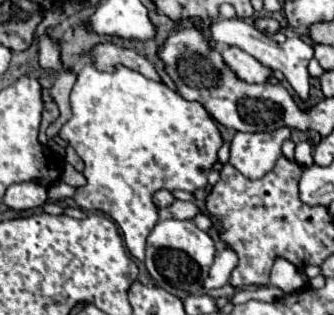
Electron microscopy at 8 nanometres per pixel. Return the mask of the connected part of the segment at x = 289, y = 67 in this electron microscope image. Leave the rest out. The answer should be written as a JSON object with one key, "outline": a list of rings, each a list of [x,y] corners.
{"outline":[[[235,17],[235,19],[215,19],[209,27],[209,33],[213,37],[213,41],[217,45],[229,45],[229,47],[239,47],[247,53],[251,53],[255,59],[259,59],[263,65],[271,67],[273,71],[281,71],[285,75],[285,79],[291,83],[291,87],[295,89],[295,93],[307,101],[309,99],[309,73],[307,73],[307,63],[309,59],[313,59],[313,47],[305,41],[301,41],[299,37],[289,37],[285,43],[275,43],[271,37],[263,35],[257,27],[253,27],[251,23]]]}

